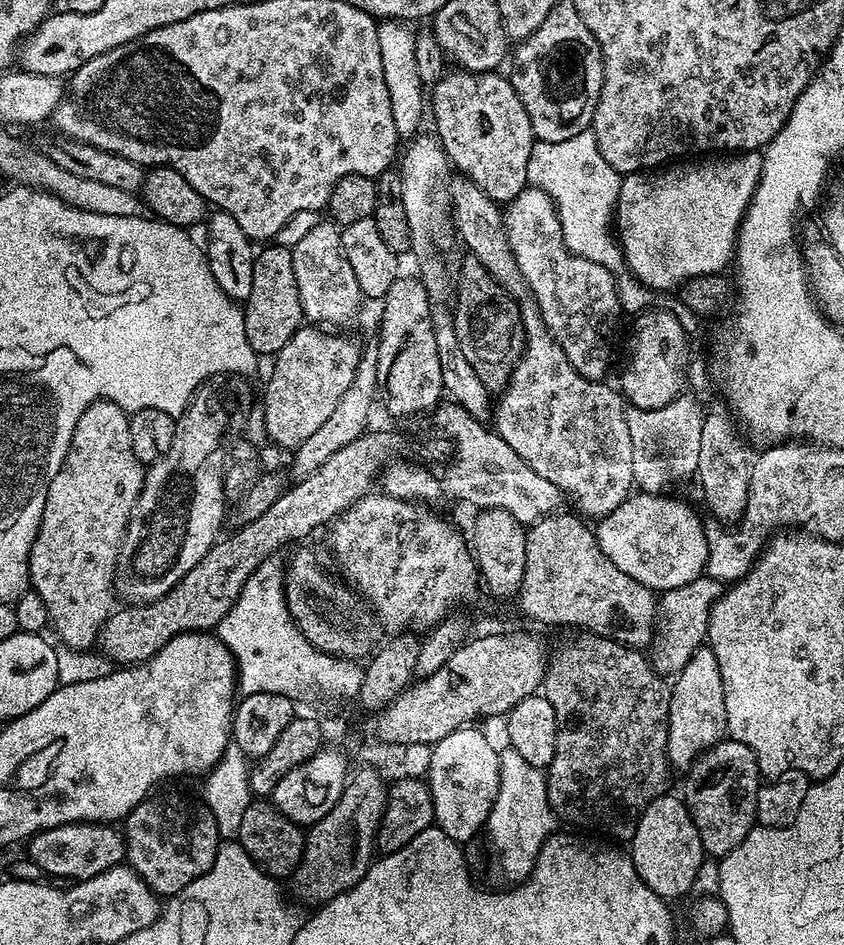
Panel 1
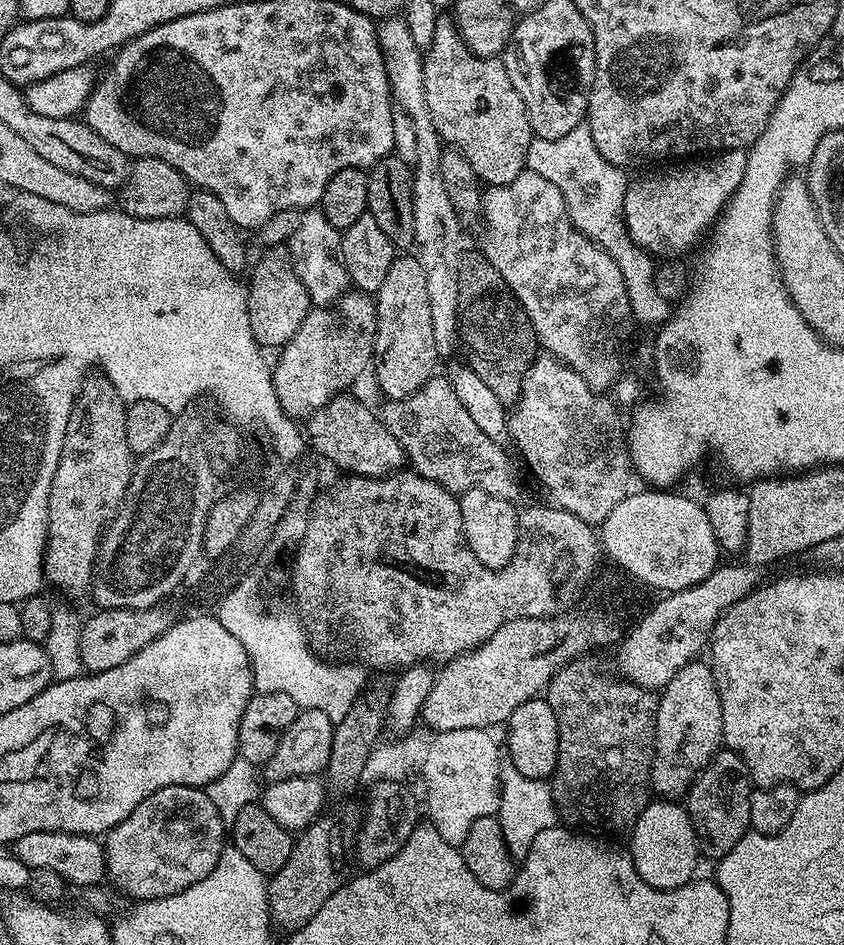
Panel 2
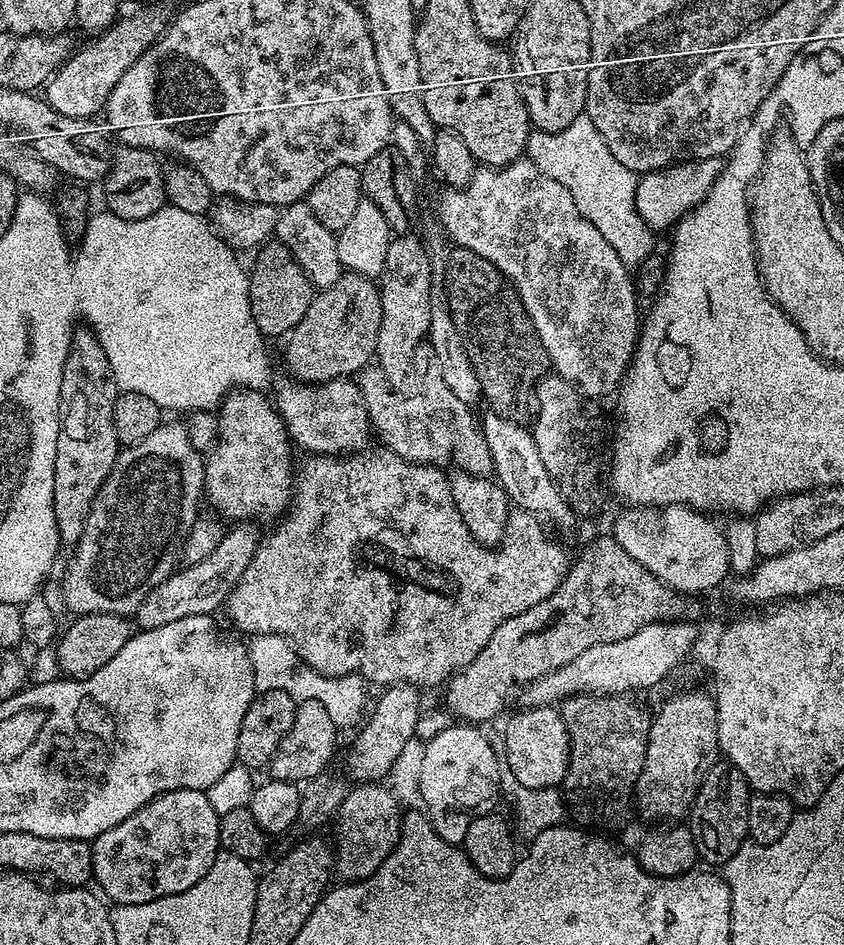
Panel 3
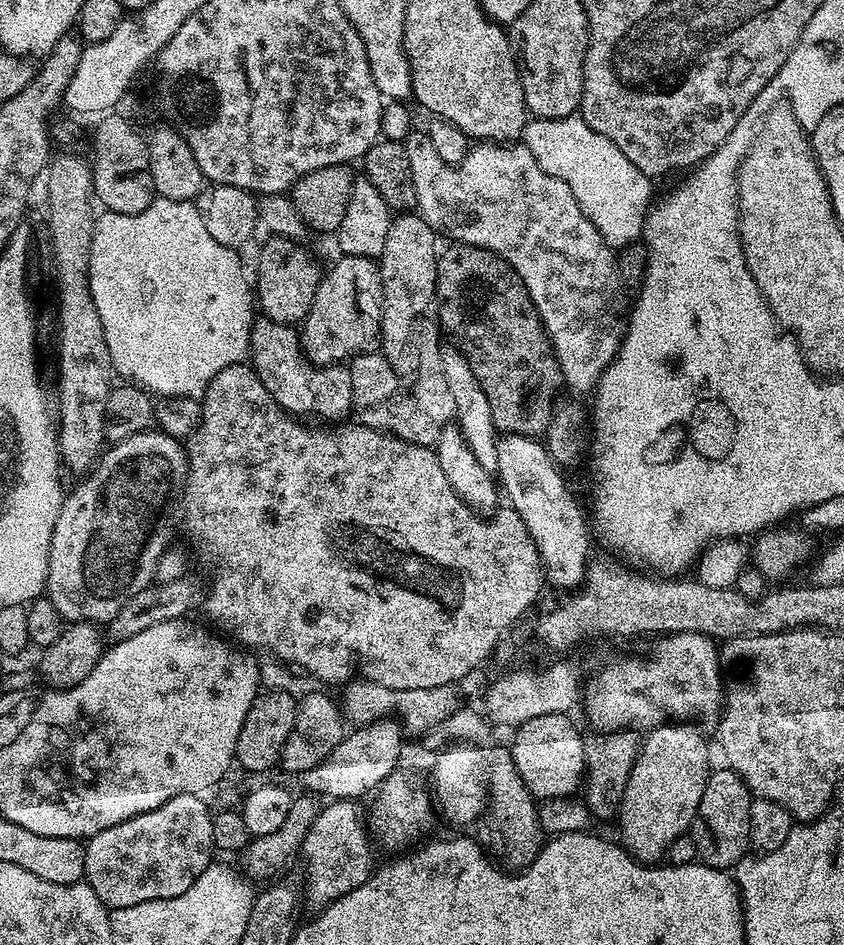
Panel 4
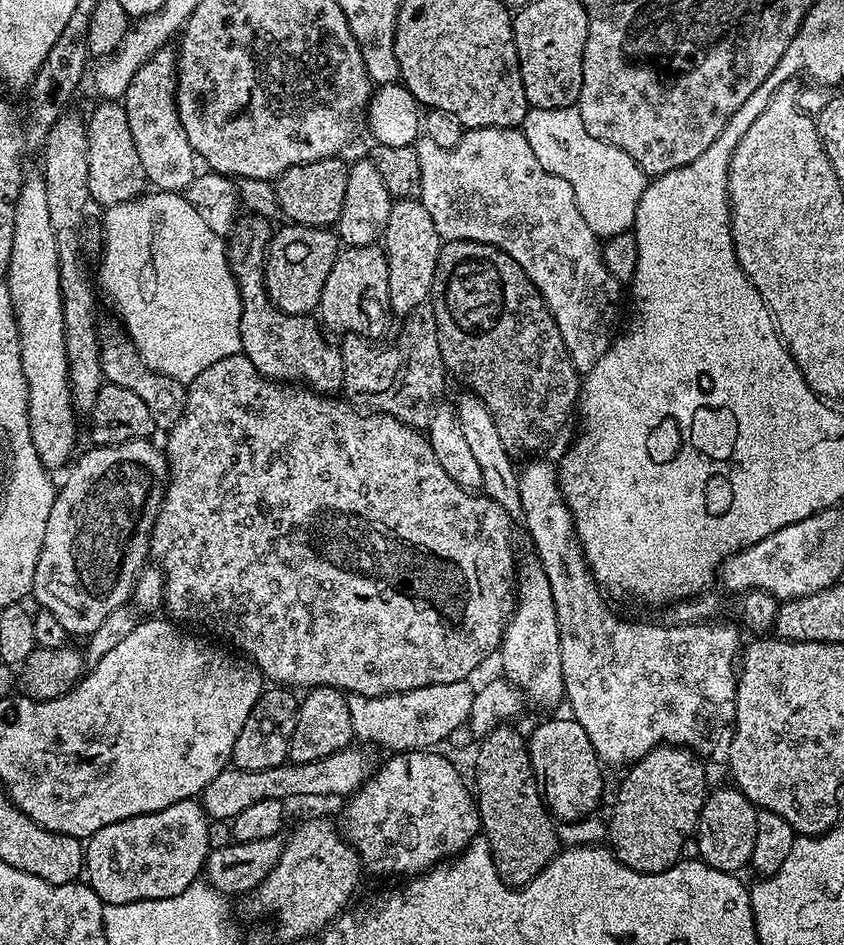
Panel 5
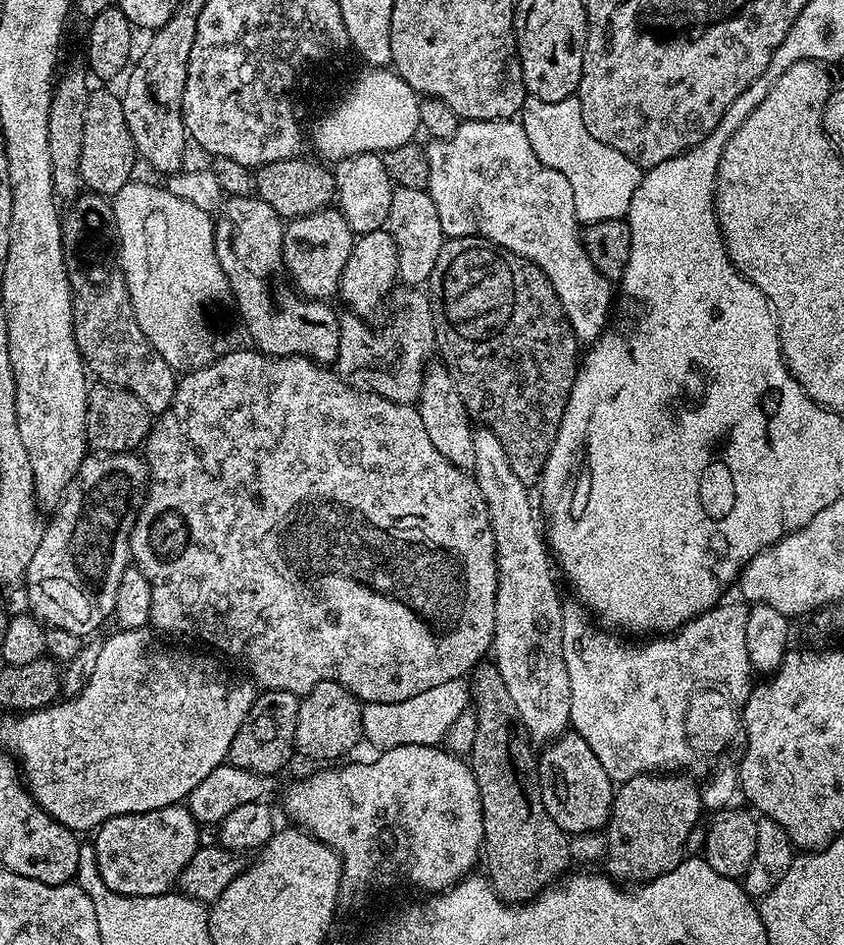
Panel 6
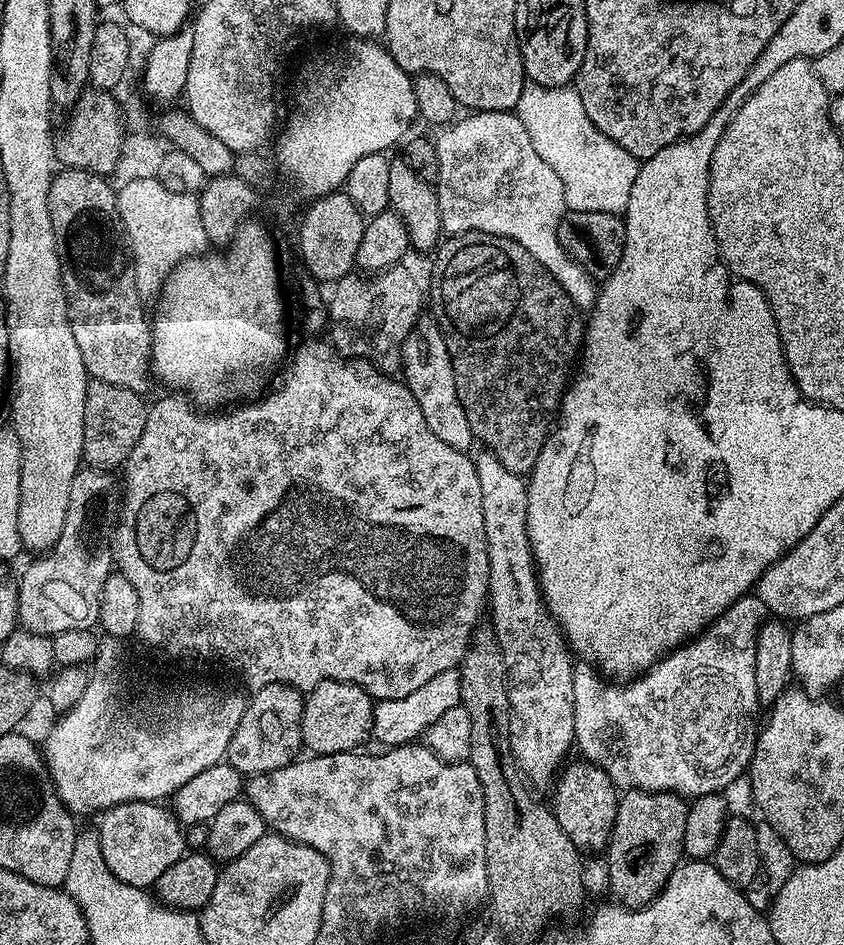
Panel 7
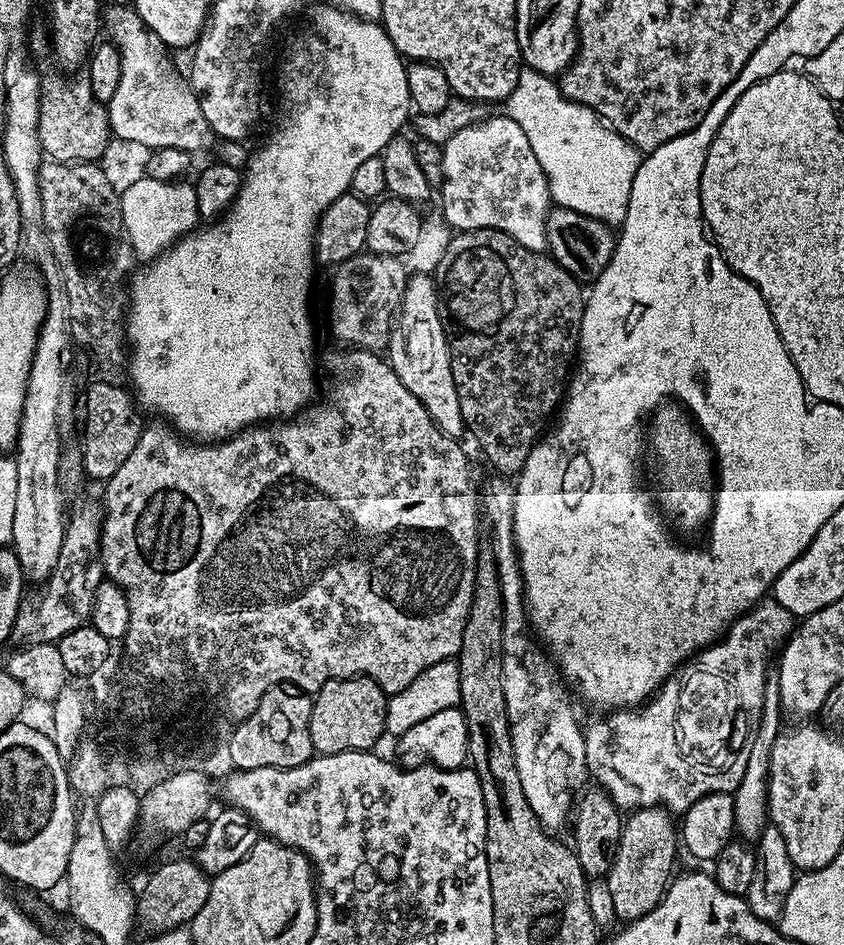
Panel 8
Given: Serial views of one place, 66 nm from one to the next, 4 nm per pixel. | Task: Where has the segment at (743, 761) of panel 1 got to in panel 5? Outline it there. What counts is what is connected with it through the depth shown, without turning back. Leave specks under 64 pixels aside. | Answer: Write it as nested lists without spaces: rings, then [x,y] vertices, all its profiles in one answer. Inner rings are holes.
[[[727,786],[728,788],[716,788],[713,787],[711,791],[709,791],[708,797],[704,799],[704,805],[702,806],[702,814],[699,816],[699,820],[696,824],[695,833],[694,833],[694,843],[696,845],[696,850],[699,856],[699,859],[703,860],[705,864],[709,864],[710,866],[714,866],[714,870],[722,870],[723,872],[730,872],[733,874],[743,873],[743,868],[746,869],[752,863],[752,855],[754,854],[754,834],[758,834],[758,818],[757,807],[756,805],[750,802],[750,798],[746,798],[746,794],[742,794],[740,789],[735,786]]]

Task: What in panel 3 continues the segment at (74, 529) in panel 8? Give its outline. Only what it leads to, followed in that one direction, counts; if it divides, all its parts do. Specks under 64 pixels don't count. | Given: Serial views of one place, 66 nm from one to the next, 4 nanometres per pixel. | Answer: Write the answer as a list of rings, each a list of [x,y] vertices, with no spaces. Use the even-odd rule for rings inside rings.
[[[161,422],[154,430],[154,434],[148,434],[146,438],[142,438],[137,444],[129,444],[117,456],[111,474],[106,478],[106,482],[98,490],[98,494],[92,503],[92,509],[88,512],[88,517],[84,522],[84,529],[80,540],[71,549],[72,557],[68,560],[68,569],[62,575],[62,581],[66,592],[67,609],[74,614],[85,616],[86,614],[98,614],[99,612],[109,612],[115,616],[127,617],[129,614],[135,613],[136,608],[147,595],[150,594],[155,587],[162,582],[166,582],[177,571],[180,547],[183,540],[187,536],[187,532],[194,526],[197,517],[201,515],[200,500],[205,499],[204,495],[204,462],[205,457],[202,452],[192,444],[190,434],[187,427],[183,423],[168,424]]]

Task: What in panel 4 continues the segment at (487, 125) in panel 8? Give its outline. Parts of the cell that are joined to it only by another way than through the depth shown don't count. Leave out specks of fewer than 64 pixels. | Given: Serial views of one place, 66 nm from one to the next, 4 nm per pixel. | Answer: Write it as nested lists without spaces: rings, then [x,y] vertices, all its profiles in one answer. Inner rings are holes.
[[[409,131],[402,143],[406,150],[406,158],[410,158],[410,174],[414,178],[414,194],[416,195],[416,208],[419,216],[441,237],[449,236],[447,239],[457,244],[469,244],[490,250],[503,258],[516,271],[518,278],[526,286],[526,290],[538,310],[540,321],[544,324],[548,339],[552,342],[552,349],[560,363],[560,372],[564,375],[564,384],[567,387],[572,387],[576,392],[591,393],[595,389],[596,383],[602,378],[602,374],[610,366],[612,359],[616,357],[616,352],[620,349],[620,344],[624,340],[626,331],[624,295],[626,295],[626,289],[620,283],[620,272],[616,269],[616,256],[613,249],[609,248],[608,243],[602,238],[602,234],[598,234],[594,222],[590,222],[590,218],[586,218],[586,214],[578,206],[578,202],[574,198],[574,190],[570,190],[570,186],[566,186],[566,182],[562,182],[562,178],[554,178],[550,174],[546,174],[546,170],[542,170],[542,166],[538,166],[538,162],[534,162],[534,154],[530,154],[530,150],[523,142],[508,142],[505,144],[476,142],[469,147],[468,156],[461,164],[447,164],[442,162],[442,157],[434,151],[434,146],[430,146],[427,131],[416,131]]]

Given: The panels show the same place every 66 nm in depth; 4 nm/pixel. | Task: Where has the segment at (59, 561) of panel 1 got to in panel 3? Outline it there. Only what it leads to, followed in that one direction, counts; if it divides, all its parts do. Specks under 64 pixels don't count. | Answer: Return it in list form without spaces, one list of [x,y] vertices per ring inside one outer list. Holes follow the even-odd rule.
[[[87,326],[77,327],[72,333],[72,348],[68,352],[62,372],[58,450],[54,454],[54,518],[58,522],[61,545],[74,546],[80,540],[94,498],[111,474],[114,462],[122,451],[120,439],[114,430],[117,395],[118,389],[116,380],[112,377],[110,358],[106,358],[95,332]]]

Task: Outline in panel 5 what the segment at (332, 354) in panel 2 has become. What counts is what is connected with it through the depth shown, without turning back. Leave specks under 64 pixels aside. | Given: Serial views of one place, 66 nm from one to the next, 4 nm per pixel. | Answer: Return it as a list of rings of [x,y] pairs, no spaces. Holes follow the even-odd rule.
[[[379,243],[358,246],[348,246],[336,257],[334,266],[330,266],[330,275],[326,278],[326,286],[322,286],[322,298],[318,309],[318,320],[329,333],[340,332],[339,334],[359,334],[367,336],[369,340],[376,342],[388,328],[388,283],[390,282],[390,270],[388,259],[383,247]]]

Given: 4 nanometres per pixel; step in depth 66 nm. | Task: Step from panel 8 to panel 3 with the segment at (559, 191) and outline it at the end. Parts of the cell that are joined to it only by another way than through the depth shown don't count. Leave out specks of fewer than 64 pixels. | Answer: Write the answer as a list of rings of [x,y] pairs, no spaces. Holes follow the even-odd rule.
[[[587,114],[574,118],[566,130],[557,132],[528,133],[527,159],[538,166],[546,178],[554,178],[554,182],[562,182],[566,190],[570,190],[570,198],[574,198],[574,206],[614,246],[614,254],[622,258],[622,262],[629,270],[635,270],[653,255],[653,229],[638,214],[636,209],[637,173],[631,172],[614,154],[610,154],[610,146],[598,134],[594,122],[590,122]]]

